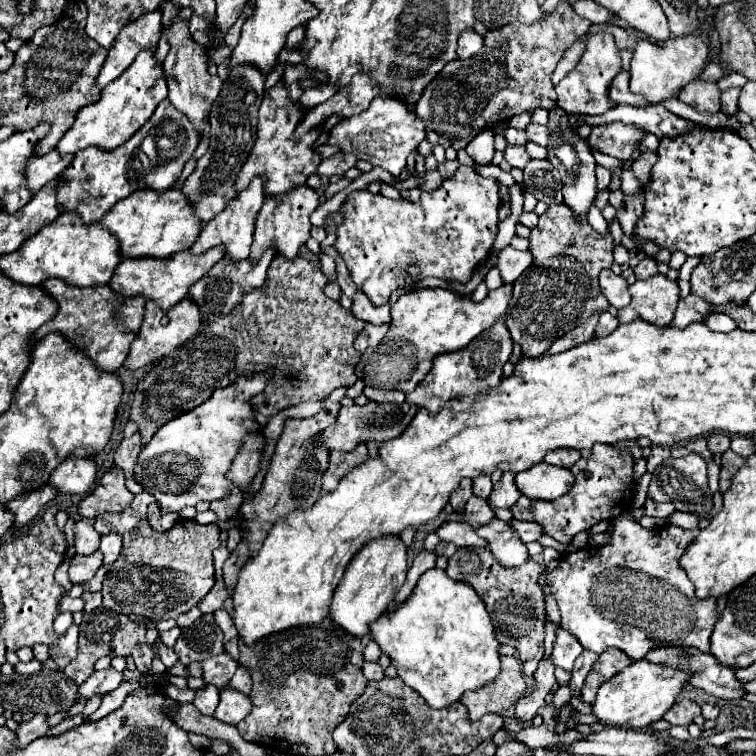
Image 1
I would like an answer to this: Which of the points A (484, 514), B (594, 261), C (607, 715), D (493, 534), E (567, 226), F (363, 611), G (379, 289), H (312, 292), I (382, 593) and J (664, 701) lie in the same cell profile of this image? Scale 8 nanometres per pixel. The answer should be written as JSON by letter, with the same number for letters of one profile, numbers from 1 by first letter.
{"A":1,"B":2,"C":3,"D":4,"E":2,"F":5,"G":6,"H":7,"I":5,"J":3}

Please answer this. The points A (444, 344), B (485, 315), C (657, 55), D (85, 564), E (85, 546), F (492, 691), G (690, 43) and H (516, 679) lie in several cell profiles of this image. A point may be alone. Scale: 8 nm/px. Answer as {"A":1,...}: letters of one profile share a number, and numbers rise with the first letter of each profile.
{"A":1,"B":1,"C":2,"D":3,"E":4,"F":5,"G":2,"H":5}

